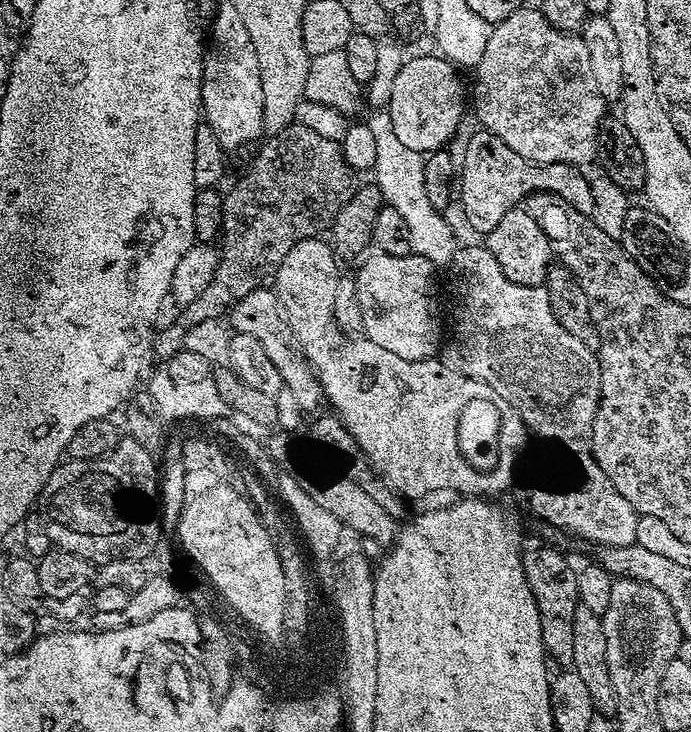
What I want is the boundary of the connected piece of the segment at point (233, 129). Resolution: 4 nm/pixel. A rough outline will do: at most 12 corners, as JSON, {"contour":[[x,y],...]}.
{"contour":[[218,9],[202,116],[228,154],[265,135],[258,50]]}

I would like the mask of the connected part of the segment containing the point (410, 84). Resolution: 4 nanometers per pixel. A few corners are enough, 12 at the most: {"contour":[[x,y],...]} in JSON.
{"contour":[[445,57],[393,75],[389,124],[421,154],[456,132],[466,92]]}

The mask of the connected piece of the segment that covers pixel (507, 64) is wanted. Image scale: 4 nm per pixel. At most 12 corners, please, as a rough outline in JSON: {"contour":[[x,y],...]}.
{"contour":[[519,8],[470,88],[479,127],[585,166],[606,108],[579,35]]}

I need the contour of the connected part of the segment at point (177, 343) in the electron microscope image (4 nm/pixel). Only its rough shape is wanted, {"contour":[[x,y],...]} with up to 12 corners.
{"contour":[[269,135],[224,196],[214,278],[155,355],[269,287],[350,202],[341,141]]}

